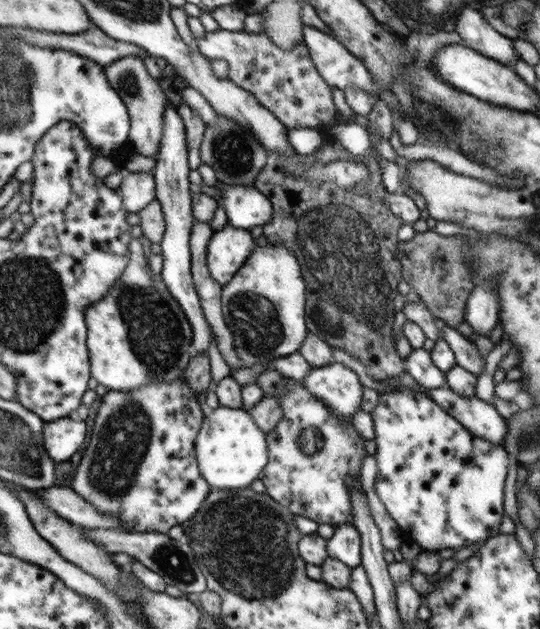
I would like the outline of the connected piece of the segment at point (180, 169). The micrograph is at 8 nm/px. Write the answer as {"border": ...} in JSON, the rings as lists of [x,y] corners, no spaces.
{"border":[[[171,102],[167,103],[164,113],[164,133],[162,133],[159,152],[157,153],[157,164],[153,168],[156,195],[155,199],[161,203],[165,219],[165,232],[162,241],[161,255],[164,267],[160,274],[161,280],[168,286],[169,292],[181,305],[187,320],[193,329],[194,352],[206,352],[210,345],[210,325],[203,314],[203,309],[195,290],[191,272],[191,249],[189,244],[192,226],[195,224],[192,207],[192,188],[188,181],[189,161],[187,158],[186,129],[184,121],[180,119],[177,107]]]}

